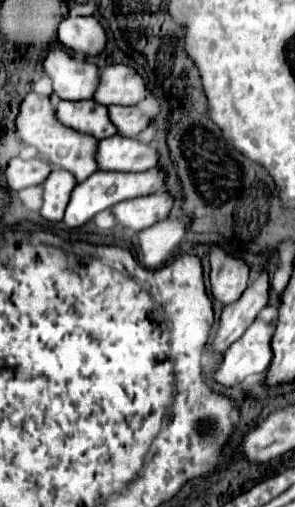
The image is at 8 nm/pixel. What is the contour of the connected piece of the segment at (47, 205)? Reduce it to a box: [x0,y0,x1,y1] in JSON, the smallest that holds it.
[40,168,76,222]

